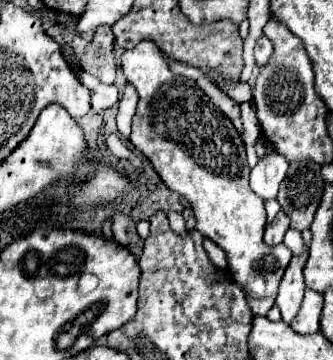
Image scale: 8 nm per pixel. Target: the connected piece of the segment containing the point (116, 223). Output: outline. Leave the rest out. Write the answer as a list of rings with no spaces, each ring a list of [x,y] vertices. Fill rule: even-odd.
[[[116,213],[112,217],[112,233],[114,233],[114,239],[120,243],[120,245],[130,245],[130,243],[136,243],[138,241],[138,233],[136,233],[136,223],[130,219],[130,215],[126,213]]]

